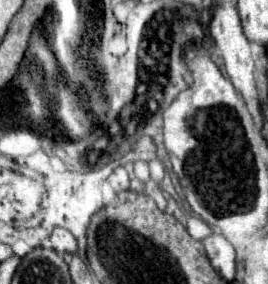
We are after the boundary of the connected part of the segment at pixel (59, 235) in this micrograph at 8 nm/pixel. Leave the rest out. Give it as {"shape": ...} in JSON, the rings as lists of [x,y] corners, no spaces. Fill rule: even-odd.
{"shape":[[[54,228],[50,240],[52,240],[52,248],[60,254],[62,252],[76,252],[76,238],[66,228]]]}

